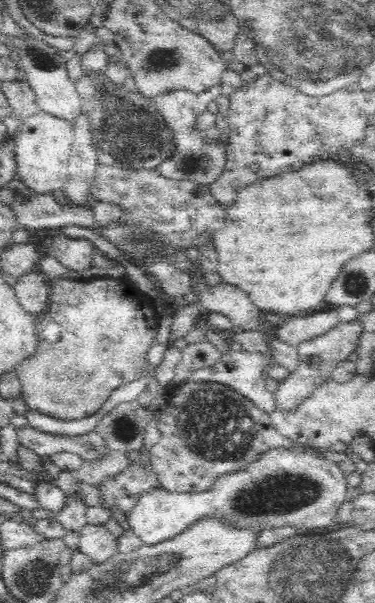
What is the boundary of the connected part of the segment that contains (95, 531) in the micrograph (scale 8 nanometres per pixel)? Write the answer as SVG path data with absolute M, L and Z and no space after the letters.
M85 524L77 551L90 556L93 564L99 565L119 554L118 541L105 527Z

